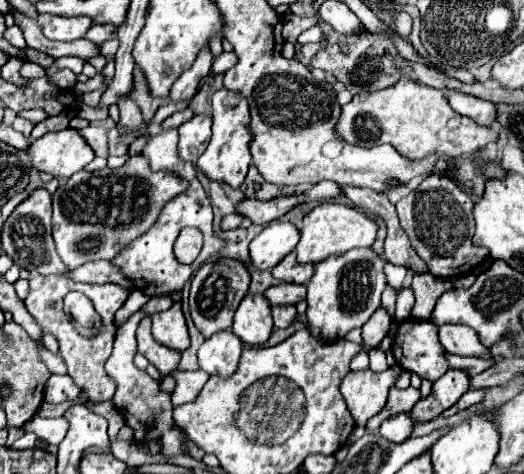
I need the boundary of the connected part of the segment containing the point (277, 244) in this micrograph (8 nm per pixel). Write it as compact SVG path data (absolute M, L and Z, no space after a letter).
M270 222L250 244L256 268L268 270L290 254L300 240L300 230L292 222Z

